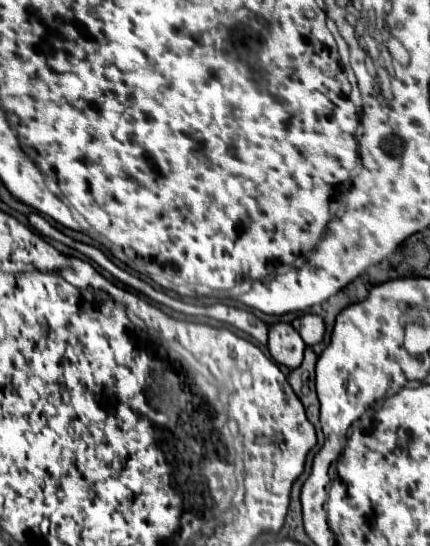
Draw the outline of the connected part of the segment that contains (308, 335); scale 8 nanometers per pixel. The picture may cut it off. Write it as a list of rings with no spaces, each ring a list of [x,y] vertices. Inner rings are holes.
[[[303,314],[299,318],[293,320],[293,328],[301,334],[303,342],[307,346],[313,346],[317,342],[323,340],[323,334],[325,334],[325,324],[323,324],[323,318],[317,316],[317,314]]]

